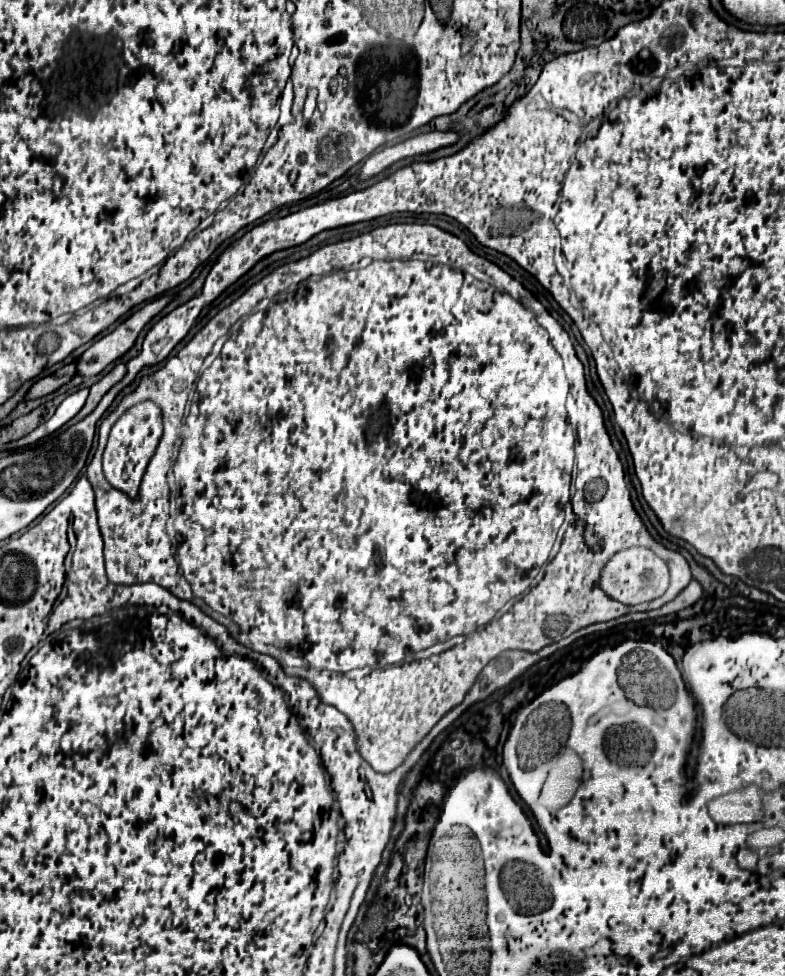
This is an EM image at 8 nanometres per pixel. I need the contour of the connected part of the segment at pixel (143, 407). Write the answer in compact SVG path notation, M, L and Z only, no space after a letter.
M140 402L136 406L132 406L130 410L126 410L118 422L112 426L110 430L110 438L104 450L104 476L106 480L126 492L130 498L134 498L138 494L138 486L144 474L144 468L148 466L148 460L152 458L152 452L158 444L162 436L162 416L160 416L160 408L152 402Z

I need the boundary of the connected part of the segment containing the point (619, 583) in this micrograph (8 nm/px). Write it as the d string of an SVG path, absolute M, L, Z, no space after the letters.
M628 548L618 552L606 566L600 578L600 588L610 592L614 600L622 600L626 604L648 602L662 596L668 588L668 566L662 558L658 558L652 550L646 548Z

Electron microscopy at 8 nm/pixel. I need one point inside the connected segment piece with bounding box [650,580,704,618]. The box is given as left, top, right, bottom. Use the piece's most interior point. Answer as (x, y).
(693, 591)

